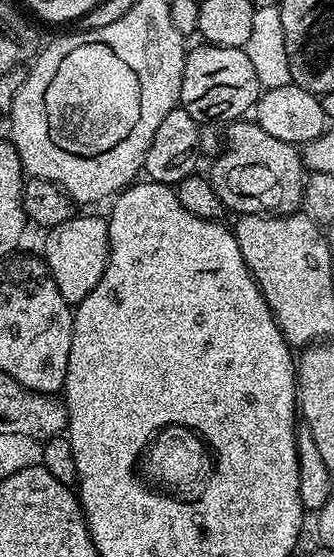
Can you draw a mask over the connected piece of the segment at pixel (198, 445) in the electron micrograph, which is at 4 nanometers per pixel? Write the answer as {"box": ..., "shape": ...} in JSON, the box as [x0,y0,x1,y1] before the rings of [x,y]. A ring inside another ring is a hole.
{"box":[136,425,215,501],"shape":[[[170,425],[155,433],[142,456],[138,458],[136,472],[140,484],[154,493],[162,493],[166,497],[180,495],[183,501],[195,501],[201,496],[204,481],[214,476],[215,464],[211,450],[194,430]]]}

